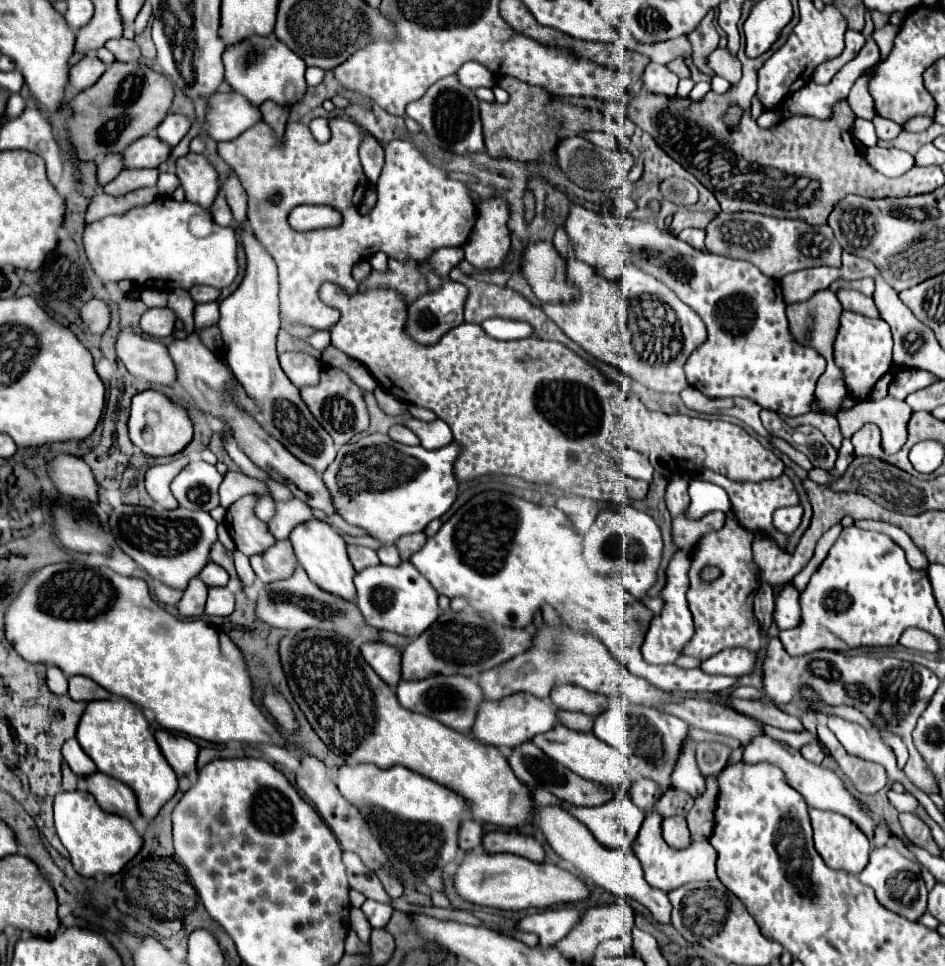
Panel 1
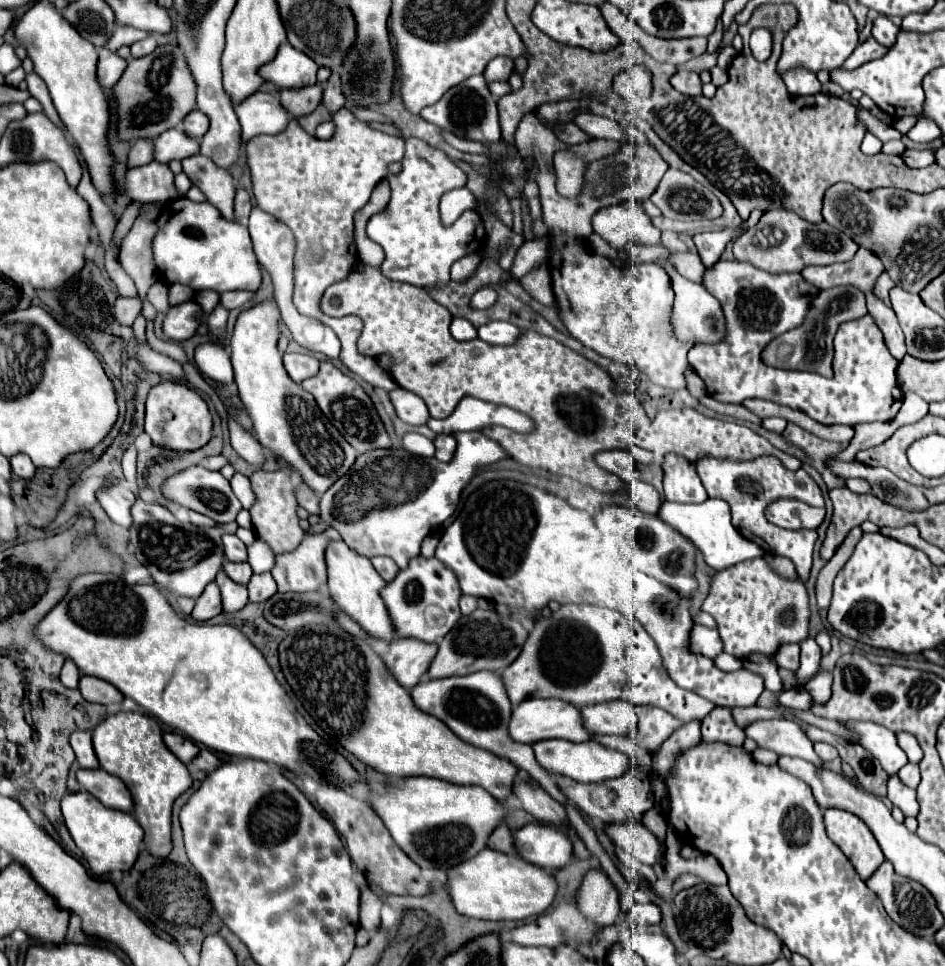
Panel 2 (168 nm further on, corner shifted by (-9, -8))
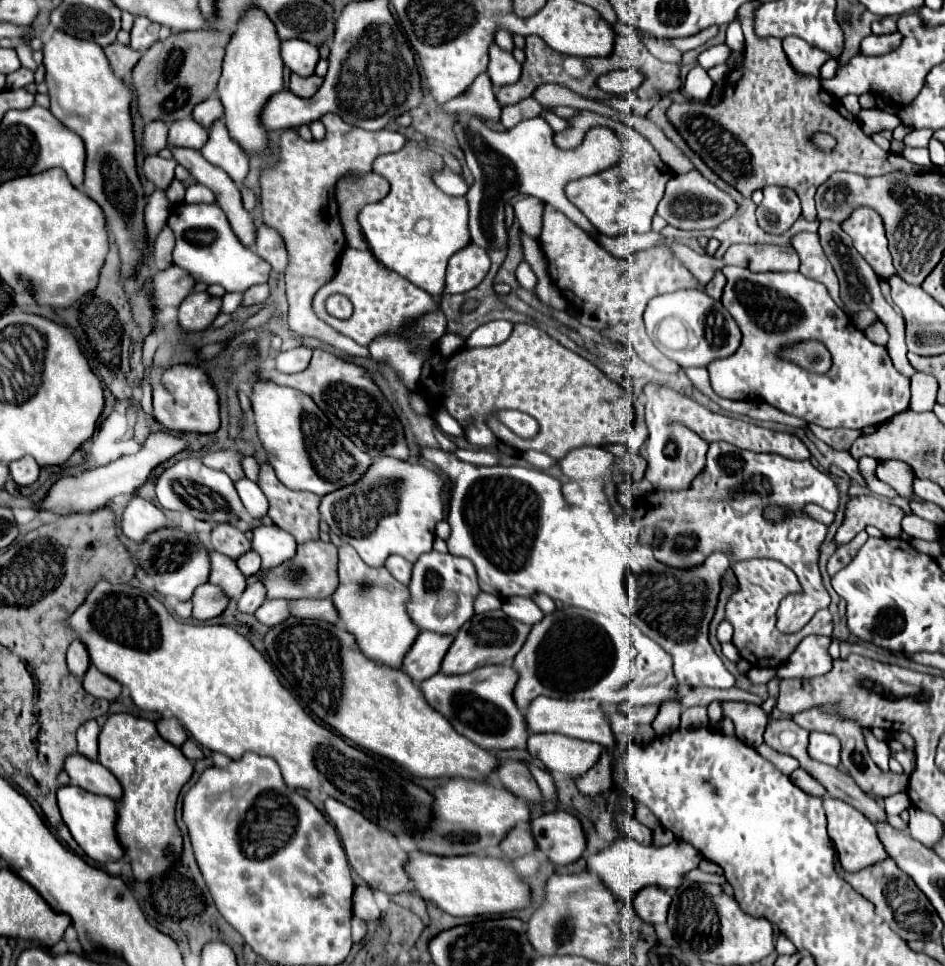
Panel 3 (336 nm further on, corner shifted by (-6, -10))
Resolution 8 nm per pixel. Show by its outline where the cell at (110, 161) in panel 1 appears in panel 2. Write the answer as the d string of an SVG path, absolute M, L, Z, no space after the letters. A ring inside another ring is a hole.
M136 141L130 151L128 151L128 169L132 167L140 167L140 165L146 165L152 161L152 141Z

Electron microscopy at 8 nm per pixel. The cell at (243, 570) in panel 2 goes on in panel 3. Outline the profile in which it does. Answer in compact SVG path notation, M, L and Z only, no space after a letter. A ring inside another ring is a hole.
M251 549L251 551L247 551L245 555L241 555L237 559L237 565L243 571L243 575L249 577L249 575L253 575L253 573L257 573L261 569L261 557Z

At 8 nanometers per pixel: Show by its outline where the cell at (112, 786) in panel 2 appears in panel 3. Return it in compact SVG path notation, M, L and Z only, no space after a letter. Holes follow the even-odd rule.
M71 753L65 759L65 771L73 785L79 785L91 793L107 795L113 801L121 799L121 785L111 771L107 771L99 761L91 761L85 755Z

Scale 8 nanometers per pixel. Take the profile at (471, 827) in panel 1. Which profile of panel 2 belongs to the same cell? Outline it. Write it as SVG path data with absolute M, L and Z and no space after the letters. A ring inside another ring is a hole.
M498 825L490 837L488 837L488 847L494 849L494 851L500 851L500 853L508 853L512 855L514 853L514 845L512 845L512 831L506 827L506 825Z

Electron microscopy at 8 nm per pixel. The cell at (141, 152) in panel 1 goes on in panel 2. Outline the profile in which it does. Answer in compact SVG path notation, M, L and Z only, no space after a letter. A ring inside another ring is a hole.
M168 129L154 141L154 161L168 165L170 161L182 161L198 153L198 141L188 137L182 129Z

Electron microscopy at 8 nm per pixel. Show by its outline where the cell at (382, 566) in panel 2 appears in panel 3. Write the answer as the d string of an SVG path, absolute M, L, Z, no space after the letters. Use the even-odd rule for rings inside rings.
M391 555L391 557L387 559L385 567L387 567L387 569L391 571L391 575L393 575L397 581L401 581L403 585L407 585L407 583L411 581L411 571L413 571L413 563L411 563L411 561L407 561L407 559L399 557L399 555Z

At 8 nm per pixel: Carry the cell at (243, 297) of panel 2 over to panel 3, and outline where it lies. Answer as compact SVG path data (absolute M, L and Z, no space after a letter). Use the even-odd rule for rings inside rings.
M267 283L255 285L255 287L247 289L247 291L243 293L243 305L249 307L249 305L259 305L259 303L263 303L263 301L269 297L269 291L271 291L271 289L269 289Z

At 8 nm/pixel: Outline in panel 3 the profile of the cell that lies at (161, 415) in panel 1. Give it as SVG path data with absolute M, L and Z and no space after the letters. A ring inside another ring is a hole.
M187 363L173 365L163 373L163 381L153 387L153 415L169 431L215 433L219 429L219 395L205 367Z

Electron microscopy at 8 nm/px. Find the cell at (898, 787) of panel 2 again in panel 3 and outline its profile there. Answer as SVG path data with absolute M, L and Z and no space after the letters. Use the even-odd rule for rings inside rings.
M865 729L865 739L867 739L867 749L869 749L869 753L871 753L871 759L875 759L875 763L879 763L879 767L887 771L887 769L889 769L887 761L889 761L889 755L891 755L887 741L875 739L869 729Z

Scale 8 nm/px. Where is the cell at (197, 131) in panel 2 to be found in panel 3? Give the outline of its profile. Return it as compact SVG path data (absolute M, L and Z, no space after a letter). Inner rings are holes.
M209 97L207 101L199 103L199 105L193 109L193 119L199 121L201 125L205 125L205 127L211 127L213 121L217 121L217 119L221 119L221 117L223 117L223 105L221 105L221 101L215 99L215 97Z

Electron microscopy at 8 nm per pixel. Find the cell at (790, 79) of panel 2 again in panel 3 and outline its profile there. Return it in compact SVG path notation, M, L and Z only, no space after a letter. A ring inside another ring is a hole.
M785 37L783 49L785 49L787 57L791 59L791 65L799 73L809 73L809 75L815 75L815 77L819 77L819 67L827 59L831 59L827 55L827 51L821 51L819 47L813 47L799 37Z

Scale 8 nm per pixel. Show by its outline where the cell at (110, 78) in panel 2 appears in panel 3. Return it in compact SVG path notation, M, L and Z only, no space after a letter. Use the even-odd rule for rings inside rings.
M111 43L111 45L107 45L105 47L105 53L107 53L107 57L109 57L109 61L111 61L111 67L113 67L113 71L115 71L115 75L119 75L121 79L125 79L131 71L133 71L133 67L135 67L135 63L141 59L141 55L143 55L143 51L135 51L135 49L131 49L129 45L121 45L121 43Z

